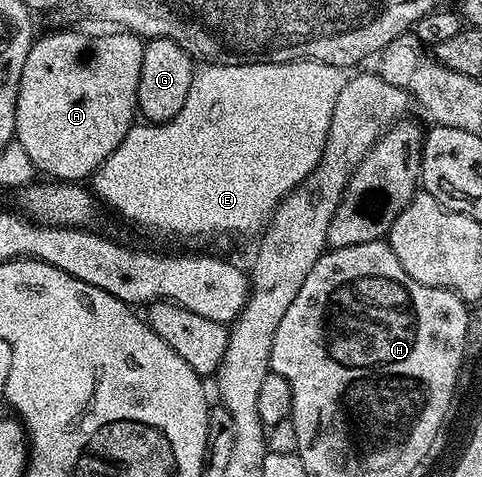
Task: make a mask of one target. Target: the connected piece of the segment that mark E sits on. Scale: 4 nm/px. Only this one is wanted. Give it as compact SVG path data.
M245 62L235 64L204 64L197 69L190 84L190 96L182 104L182 112L165 122L148 122L133 125L128 134L114 148L112 155L100 165L99 170L90 179L91 189L97 199L108 201L108 206L116 214L121 214L128 222L136 226L145 226L148 230L157 230L160 234L177 234L180 238L208 238L211 234L256 234L259 235L271 222L276 205L287 196L297 182L304 182L313 168L322 160L322 148L330 132L330 116L334 116L334 104L338 101L338 92L342 92L346 74L339 66L325 62Z

